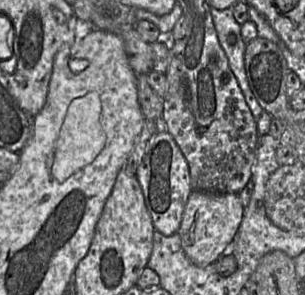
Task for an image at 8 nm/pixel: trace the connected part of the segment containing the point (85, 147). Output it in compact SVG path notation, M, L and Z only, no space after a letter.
M88 93L75 98L68 106L66 116L60 128L53 163L52 176L59 182L64 182L76 171L90 164L105 144L105 132L100 124L101 101L97 93Z

